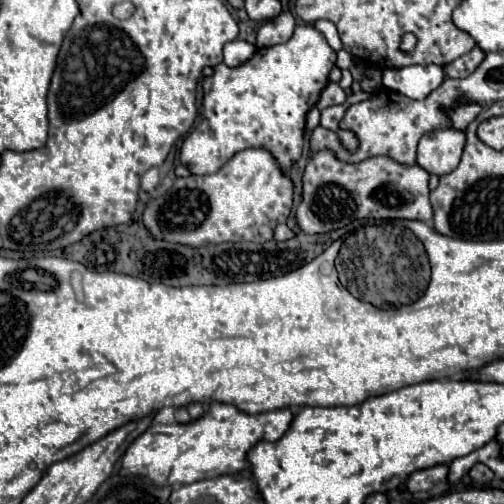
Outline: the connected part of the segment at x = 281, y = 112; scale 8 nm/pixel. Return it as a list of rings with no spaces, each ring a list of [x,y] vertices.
[[[298,25],[294,29],[292,39],[274,47],[258,49],[254,57],[240,67],[232,69],[224,63],[216,65],[214,75],[204,77],[204,83],[202,83],[204,99],[200,107],[202,109],[200,121],[196,129],[182,143],[182,149],[180,149],[182,165],[186,165],[194,175],[208,175],[208,173],[216,173],[236,153],[248,147],[264,147],[278,159],[282,171],[288,173],[292,163],[298,161],[302,155],[306,113],[310,111],[310,107],[316,105],[322,89],[328,85],[328,75],[334,65],[336,65],[336,55],[332,47],[328,47],[328,41],[324,39],[324,35],[312,25]]]

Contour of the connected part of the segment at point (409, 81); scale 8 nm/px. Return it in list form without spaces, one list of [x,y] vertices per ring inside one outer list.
[[[410,65],[402,69],[386,69],[382,83],[410,99],[426,99],[444,81],[440,65]]]

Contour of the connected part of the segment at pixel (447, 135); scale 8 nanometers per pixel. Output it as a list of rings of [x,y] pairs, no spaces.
[[[446,127],[436,129],[424,135],[418,143],[418,165],[428,173],[444,175],[460,163],[460,155],[464,151],[464,131]]]

